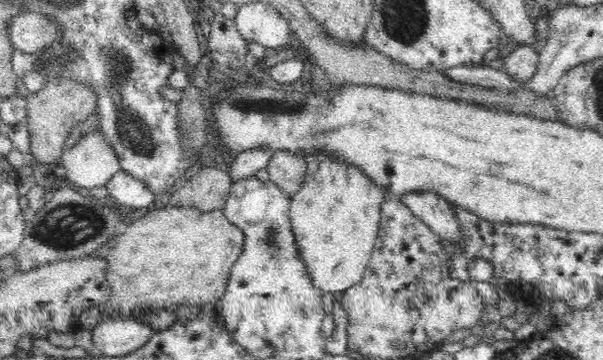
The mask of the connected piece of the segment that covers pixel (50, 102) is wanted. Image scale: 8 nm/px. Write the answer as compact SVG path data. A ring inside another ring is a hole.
M58 76L48 80L43 90L30 93L28 97L26 127L30 133L30 154L34 163L52 170L61 163L64 144L75 126L80 126L98 108L98 94L83 84Z

